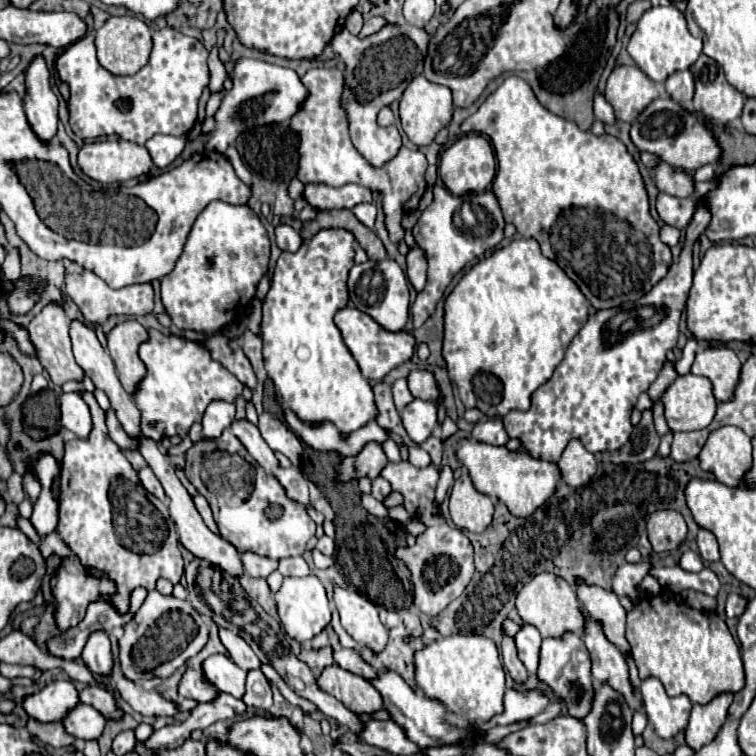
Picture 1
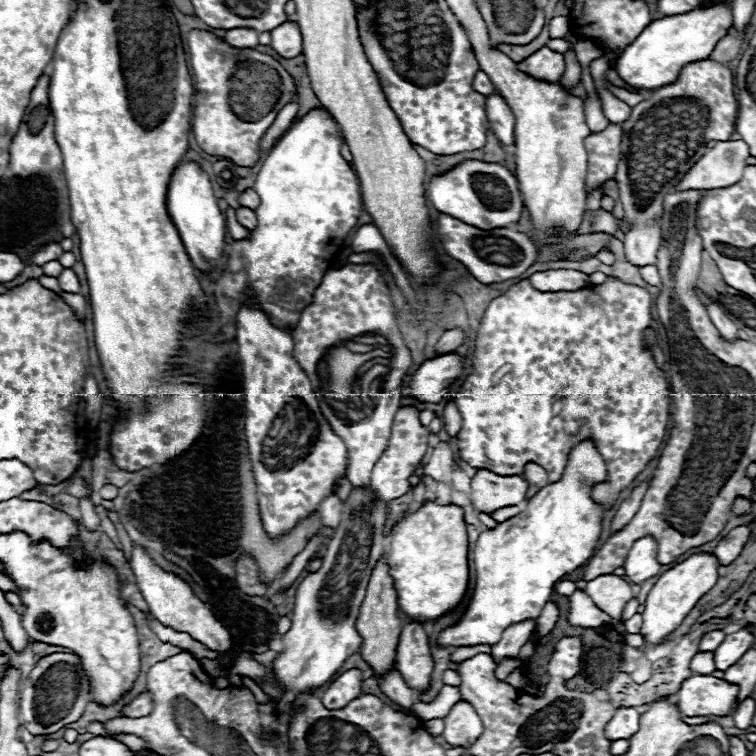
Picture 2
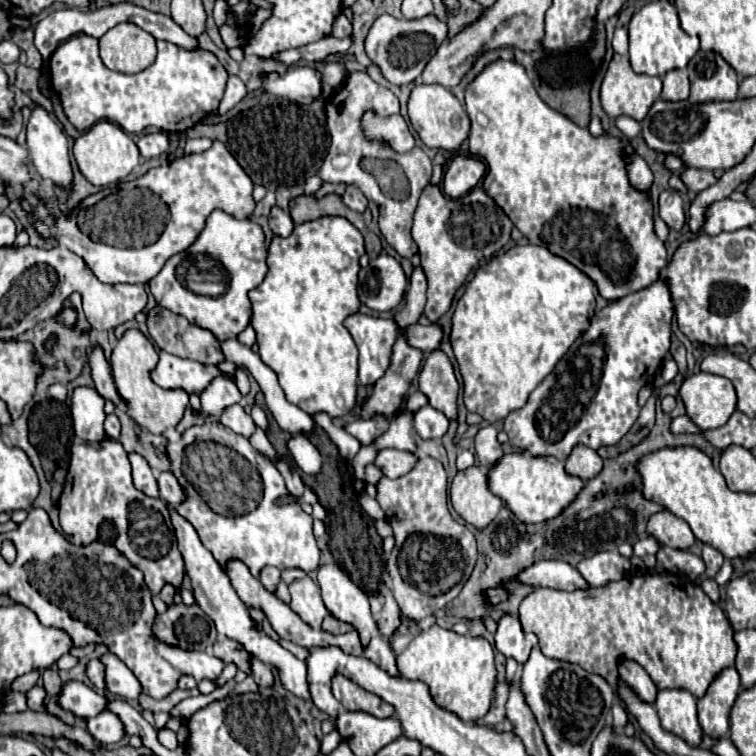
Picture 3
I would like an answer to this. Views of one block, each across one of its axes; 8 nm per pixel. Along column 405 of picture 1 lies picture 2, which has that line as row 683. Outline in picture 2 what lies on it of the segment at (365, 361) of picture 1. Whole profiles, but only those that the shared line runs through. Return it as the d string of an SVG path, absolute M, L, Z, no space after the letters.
M352 668L340 674L328 686L328 690L320 694L320 700L328 710L338 710L360 696L362 696L362 672L358 668Z

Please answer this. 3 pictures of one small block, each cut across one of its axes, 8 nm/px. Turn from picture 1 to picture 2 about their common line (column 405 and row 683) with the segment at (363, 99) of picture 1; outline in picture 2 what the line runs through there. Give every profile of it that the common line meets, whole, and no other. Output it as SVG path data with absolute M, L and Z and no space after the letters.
M54 652L40 658L30 672L26 684L20 690L18 712L22 726L32 734L52 734L70 722L76 722L90 700L90 684L84 674L80 674L80 658L76 654Z

